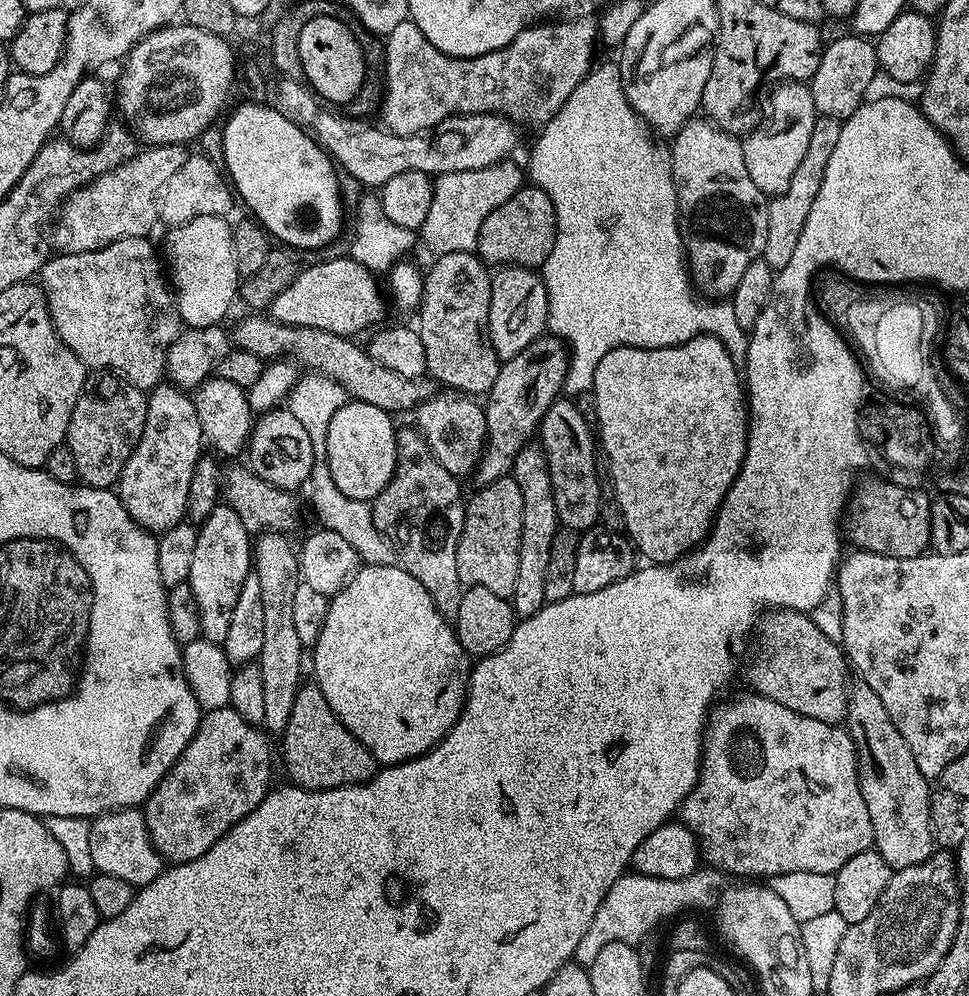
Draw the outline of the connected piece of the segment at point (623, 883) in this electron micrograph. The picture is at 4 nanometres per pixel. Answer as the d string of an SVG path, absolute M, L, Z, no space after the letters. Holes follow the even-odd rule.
M697 870L686 878L650 878L639 874L622 874L610 886L610 890L602 898L602 906L598 906L598 914L590 922L582 942L578 942L575 963L590 966L594 958L598 958L602 946L610 946L610 942L639 945L639 940L647 932L652 932L663 920L671 921L681 914L688 914L691 908L708 908L717 903L721 891L721 873L716 870ZM716 891L717 894L716 894ZM679 912L684 912L680 913ZM671 916L676 916L672 917Z

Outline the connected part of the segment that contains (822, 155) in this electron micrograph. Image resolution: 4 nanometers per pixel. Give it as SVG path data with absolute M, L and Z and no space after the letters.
M817 115L814 134L810 134L810 146L806 146L806 155L802 162L798 162L790 184L782 194L773 196L768 201L766 246L762 259L774 270L786 266L786 262L790 262L790 257L794 254L798 234L802 234L802 226L806 226L806 214L810 214L810 206L814 206L814 198L818 198L818 186L822 186L822 174L826 174L826 162L830 162L830 154L834 154L834 146L838 143L840 125L839 120Z

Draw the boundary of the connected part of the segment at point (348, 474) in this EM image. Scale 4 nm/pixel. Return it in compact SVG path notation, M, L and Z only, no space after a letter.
M349 399L348 403L340 407L330 418L330 430L326 430L326 458L330 462L330 478L334 478L334 486L342 490L350 498L375 500L390 482L396 469L396 429L392 424L393 417L386 410L378 410L378 406L370 406L370 402Z

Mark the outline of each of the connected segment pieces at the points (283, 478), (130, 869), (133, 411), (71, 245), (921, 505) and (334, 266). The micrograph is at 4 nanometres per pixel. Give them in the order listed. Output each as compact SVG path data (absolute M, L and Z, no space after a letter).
M281 406L265 412L253 423L251 437L247 443L246 457L247 463L253 472L258 474L266 482L270 482L279 488L285 488L287 492L295 493L296 488L303 489L310 478L310 470L314 470L314 446L310 434L306 434L306 429L302 427L302 422L294 418L294 414L288 411L287 407Z
M139 807L119 808L95 817L90 823L90 855L94 857L97 873L122 878L122 882L130 882L134 886L154 882L166 867L164 857L150 838L146 818Z
M111 370L93 371L85 379L84 389L80 392L68 423L66 445L74 456L78 477L87 487L111 489L119 481L126 462L134 454L142 438L142 430L146 426L147 405L148 401L141 389L134 387L130 381Z
M182 144L148 146L137 151L134 158L77 188L58 212L62 224L56 232L62 247L59 249L67 255L96 252L122 237L147 237L160 220L159 195L187 157L187 147Z
M887 478L862 480L855 485L842 520L842 532L847 543L849 540L857 549L886 554L890 558L914 558L925 555L931 545L933 501L930 497L920 492L919 487L903 488L892 484Z
M344 256L312 264L309 268L301 267L294 282L290 282L290 286L286 286L286 290L282 290L282 294L278 294L266 309L267 315L286 326L317 328L349 338L355 337L355 332L378 323L384 316L384 300L386 304L381 281L379 284L376 281L379 279L366 266Z

